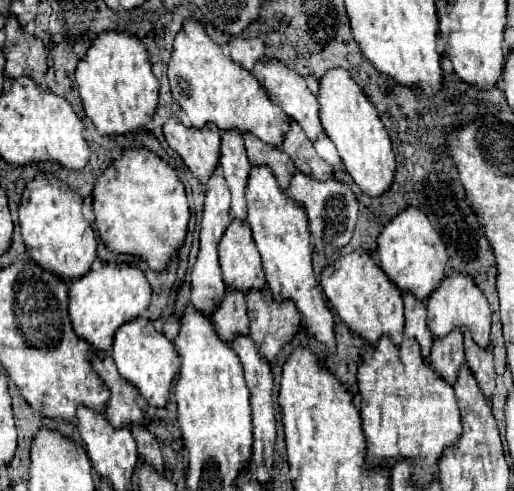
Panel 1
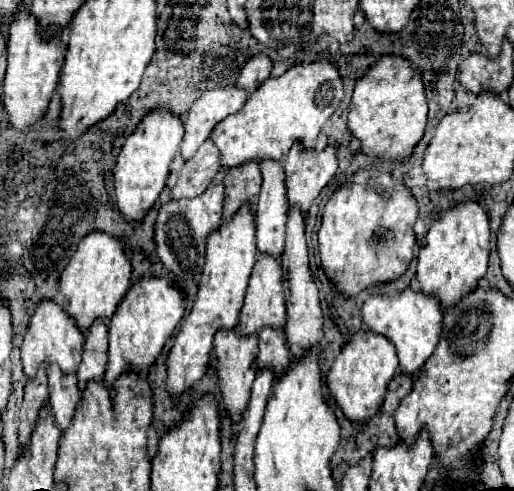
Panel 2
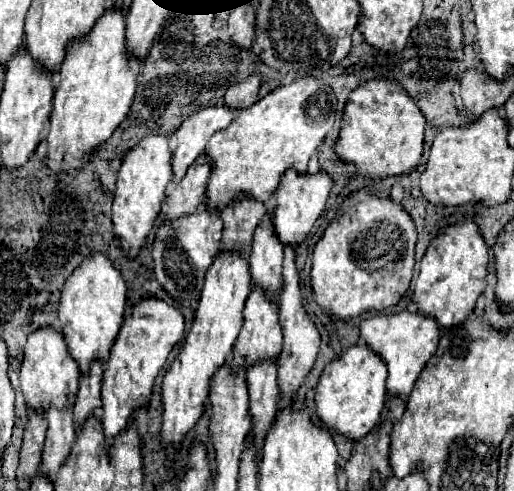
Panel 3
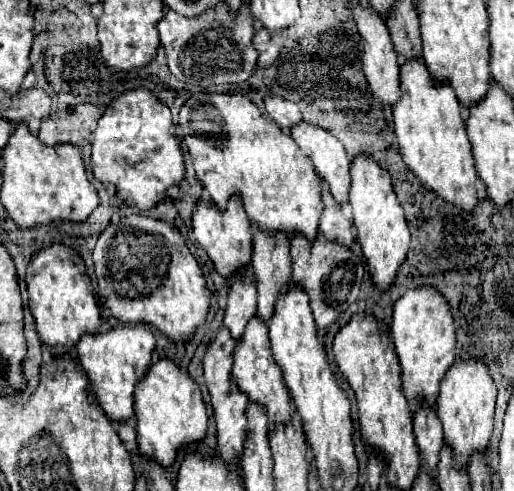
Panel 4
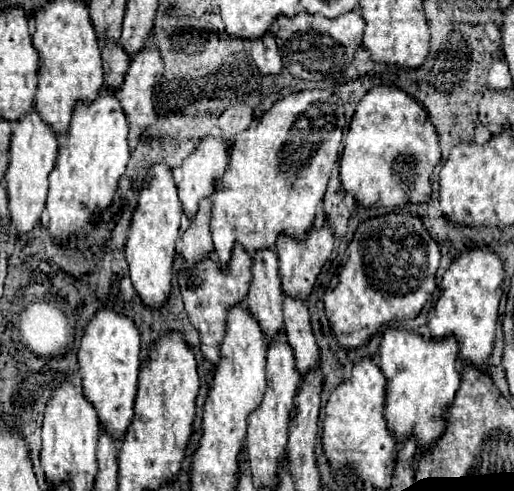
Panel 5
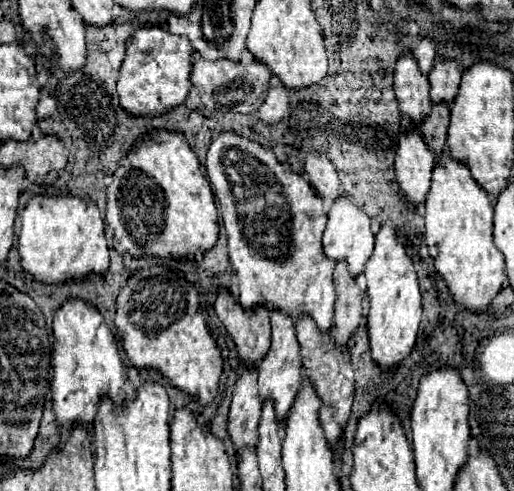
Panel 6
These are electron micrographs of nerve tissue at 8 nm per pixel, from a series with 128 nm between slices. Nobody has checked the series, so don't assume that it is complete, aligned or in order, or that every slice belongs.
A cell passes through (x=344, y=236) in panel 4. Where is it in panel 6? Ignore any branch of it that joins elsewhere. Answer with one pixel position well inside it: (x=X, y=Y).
(x=348, y=312)

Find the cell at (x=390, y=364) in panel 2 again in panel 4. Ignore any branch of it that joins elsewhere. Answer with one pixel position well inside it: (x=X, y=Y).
(x=170, y=414)

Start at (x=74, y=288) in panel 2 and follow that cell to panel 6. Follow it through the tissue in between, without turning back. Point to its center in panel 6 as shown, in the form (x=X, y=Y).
(x=441, y=410)

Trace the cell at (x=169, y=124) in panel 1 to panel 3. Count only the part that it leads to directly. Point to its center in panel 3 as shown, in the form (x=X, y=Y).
(x=298, y=201)

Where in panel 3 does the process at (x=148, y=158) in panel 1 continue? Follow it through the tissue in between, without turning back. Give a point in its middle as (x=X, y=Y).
(x=365, y=260)

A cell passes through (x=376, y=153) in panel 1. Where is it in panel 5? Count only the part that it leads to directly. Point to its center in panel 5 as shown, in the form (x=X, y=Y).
(x=154, y=225)

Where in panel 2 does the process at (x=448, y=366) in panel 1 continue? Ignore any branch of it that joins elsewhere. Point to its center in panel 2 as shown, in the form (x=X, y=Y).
(x=63, y=395)

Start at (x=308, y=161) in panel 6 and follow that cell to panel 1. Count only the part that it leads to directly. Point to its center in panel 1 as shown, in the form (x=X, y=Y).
(x=245, y=52)

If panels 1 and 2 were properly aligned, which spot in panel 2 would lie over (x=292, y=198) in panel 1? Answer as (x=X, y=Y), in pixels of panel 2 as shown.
(x=221, y=198)

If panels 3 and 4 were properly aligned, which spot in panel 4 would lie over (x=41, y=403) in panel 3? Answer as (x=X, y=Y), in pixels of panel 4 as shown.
(x=472, y=403)

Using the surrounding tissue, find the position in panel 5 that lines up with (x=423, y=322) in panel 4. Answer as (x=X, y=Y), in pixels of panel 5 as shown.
(x=112, y=313)

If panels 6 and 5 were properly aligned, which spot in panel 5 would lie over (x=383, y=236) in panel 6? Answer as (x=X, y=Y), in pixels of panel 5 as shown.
(x=164, y=205)

